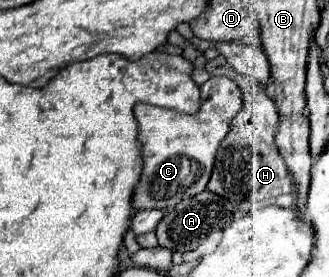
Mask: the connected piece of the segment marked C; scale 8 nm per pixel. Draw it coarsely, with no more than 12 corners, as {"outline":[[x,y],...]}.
{"outline":[[228,77],[182,115],[134,107],[144,171],[136,211],[206,189],[242,103]]}

